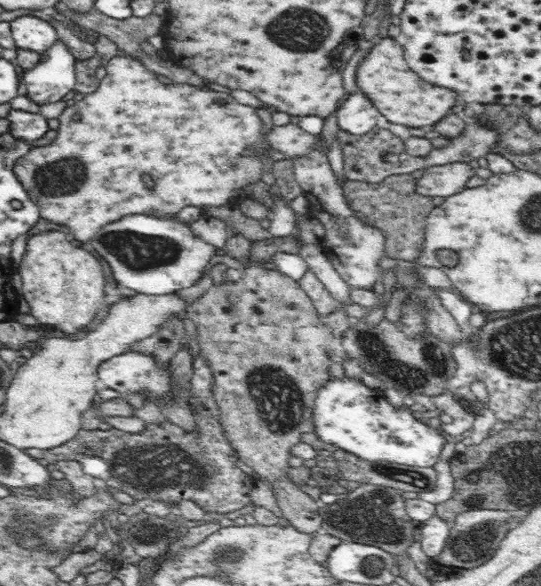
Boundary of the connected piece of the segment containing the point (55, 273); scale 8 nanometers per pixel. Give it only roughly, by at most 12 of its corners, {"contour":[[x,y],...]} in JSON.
{"contour":[[64,232],[28,238],[22,294],[75,334],[104,306],[104,272]]}

